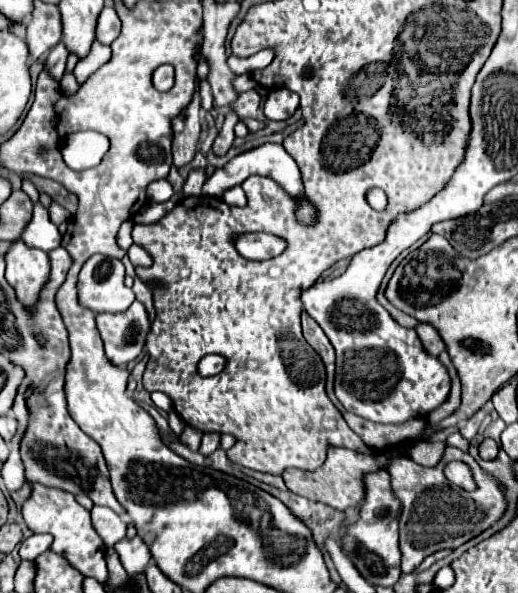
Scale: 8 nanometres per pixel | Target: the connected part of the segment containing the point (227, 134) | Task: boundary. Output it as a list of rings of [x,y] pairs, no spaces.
[[[229,113],[229,115],[225,117],[223,129],[219,131],[219,135],[217,135],[215,143],[213,143],[213,151],[215,151],[217,155],[223,155],[223,153],[227,153],[227,151],[229,151],[229,147],[233,145],[233,139],[235,139],[233,127],[235,127],[235,123],[237,123],[237,121],[239,121],[239,117],[237,117],[235,113]]]

